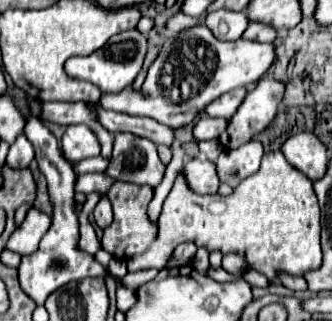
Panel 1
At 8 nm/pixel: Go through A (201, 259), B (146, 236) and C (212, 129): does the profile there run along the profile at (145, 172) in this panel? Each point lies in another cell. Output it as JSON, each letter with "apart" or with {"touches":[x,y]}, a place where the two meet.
{"A":"apart","B":{"touches":[135,183]},"C":"apart"}

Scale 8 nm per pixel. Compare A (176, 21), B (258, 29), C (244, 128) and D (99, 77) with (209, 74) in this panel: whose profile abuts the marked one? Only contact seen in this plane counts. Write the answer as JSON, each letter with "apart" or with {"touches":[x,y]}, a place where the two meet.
{"A":{"touches":[182,30]},"B":{"touches":[256,40]},"C":{"touches":[258,81]},"D":{"touches":[118,91]}}

